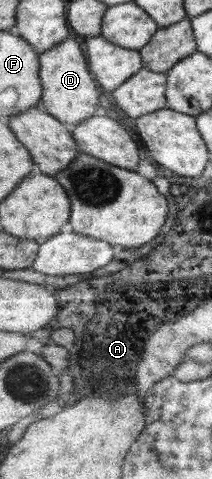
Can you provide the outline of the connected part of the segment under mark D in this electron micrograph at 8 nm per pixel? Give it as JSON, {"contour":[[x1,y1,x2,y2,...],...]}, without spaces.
{"contour":[[67,39,41,56,41,77,44,81,42,105,72,128,95,116,101,105,99,85,89,69,89,63,86,51,77,39]]}

